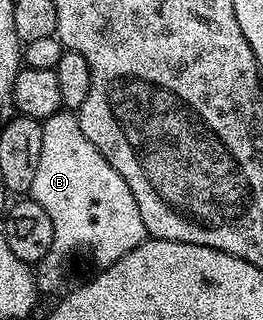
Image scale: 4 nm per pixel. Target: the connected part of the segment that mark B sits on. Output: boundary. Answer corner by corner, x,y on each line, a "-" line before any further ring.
60,111
41,124
41,156
37,159
37,172
33,175
29,197
44,209
45,215
49,215
53,223
53,247
37,265
38,286
47,294
62,283
63,269
59,264
66,257
74,253
88,253
96,261
96,266
106,267
129,255
129,251
148,240
148,236
141,211
137,211
137,199
133,199
133,191
129,191
129,183
125,183
125,179
113,171
105,155
101,155
101,151
97,151
97,147
85,139
85,131
81,131
78,116
71,111

